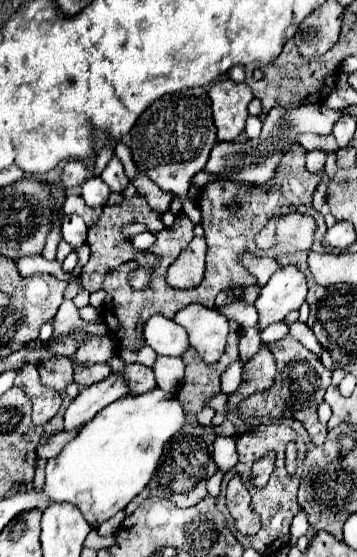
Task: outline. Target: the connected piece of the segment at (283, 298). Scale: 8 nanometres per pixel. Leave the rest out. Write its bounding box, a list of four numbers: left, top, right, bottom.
[255,267,307,331]

